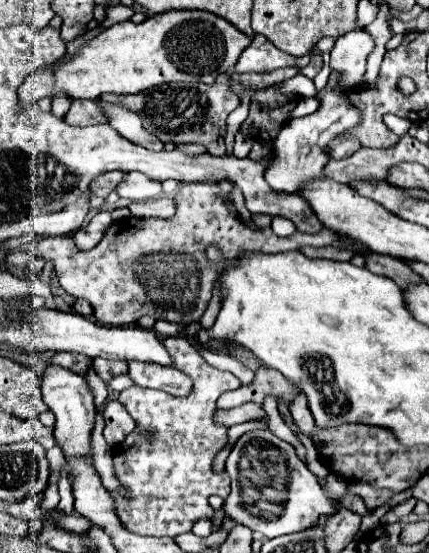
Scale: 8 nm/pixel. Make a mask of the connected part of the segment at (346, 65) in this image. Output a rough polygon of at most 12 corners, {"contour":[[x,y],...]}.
{"contour":[[366,29],[336,37],[330,69],[342,73],[342,83],[354,87],[374,51]]}

